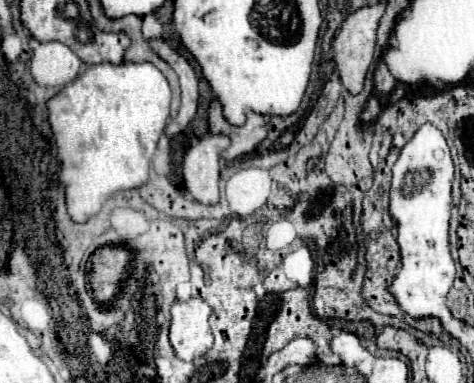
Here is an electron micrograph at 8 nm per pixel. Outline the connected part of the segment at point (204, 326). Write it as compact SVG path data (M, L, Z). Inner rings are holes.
M202 299L176 301L170 309L170 343L176 357L182 361L194 361L202 357L214 343L210 333L210 305Z

